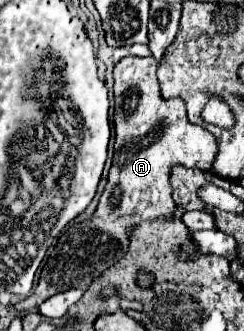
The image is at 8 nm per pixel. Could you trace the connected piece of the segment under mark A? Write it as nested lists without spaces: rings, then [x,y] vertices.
[[[128,55],[114,67],[116,145],[114,145],[112,167],[108,173],[108,183],[104,187],[104,193],[98,201],[94,215],[88,221],[66,227],[64,237],[60,233],[56,245],[52,245],[46,251],[38,285],[32,295],[28,295],[26,299],[16,303],[18,311],[34,311],[40,303],[44,303],[48,297],[52,297],[60,291],[68,291],[74,287],[88,289],[92,279],[100,277],[108,267],[116,265],[124,257],[124,251],[128,251],[128,245],[130,245],[128,229],[132,229],[132,225],[140,225],[140,221],[154,221],[156,218],[172,219],[175,203],[168,175],[170,175],[170,167],[174,163],[184,165],[184,167],[212,171],[212,161],[216,159],[216,137],[210,131],[206,131],[204,127],[192,125],[188,121],[184,101],[180,101],[180,97],[172,97],[172,99],[162,97],[160,85],[156,79],[156,69],[158,69],[158,63],[154,61],[152,55],[148,55],[148,57]]]

